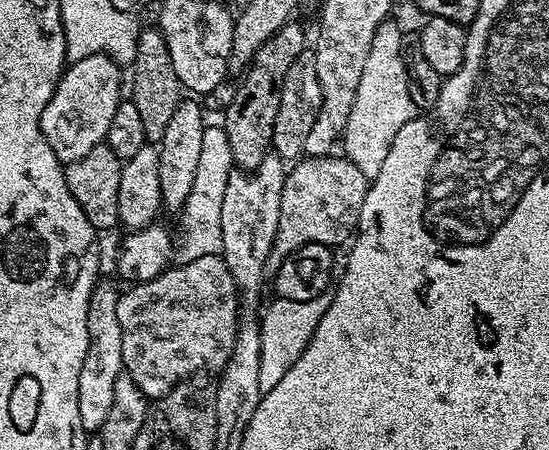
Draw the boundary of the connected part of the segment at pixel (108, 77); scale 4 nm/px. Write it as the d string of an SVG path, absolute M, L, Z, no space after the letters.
M92 54L66 65L53 87L53 95L41 113L41 131L51 144L51 152L63 164L87 156L91 148L102 145L115 117L115 108L123 100L121 94L122 67L108 54Z

